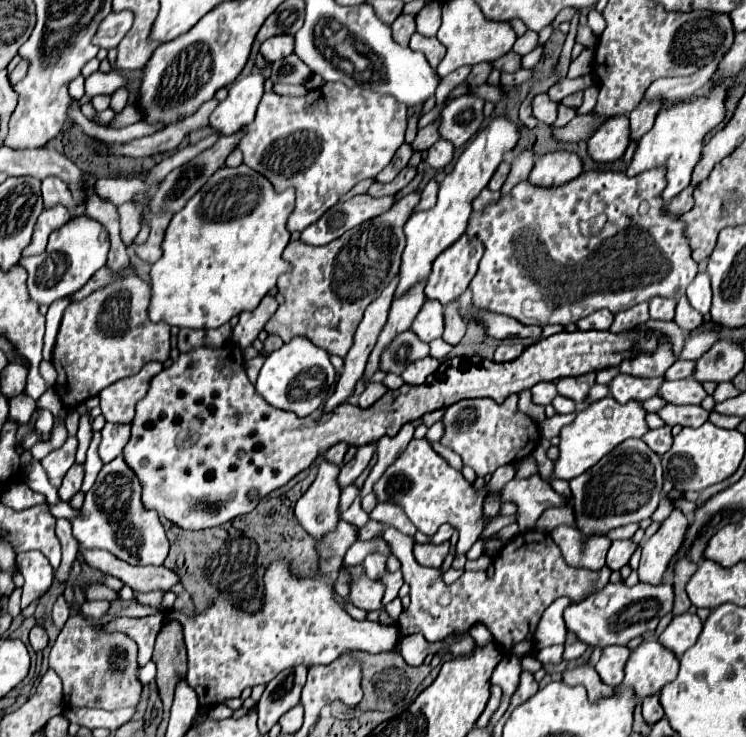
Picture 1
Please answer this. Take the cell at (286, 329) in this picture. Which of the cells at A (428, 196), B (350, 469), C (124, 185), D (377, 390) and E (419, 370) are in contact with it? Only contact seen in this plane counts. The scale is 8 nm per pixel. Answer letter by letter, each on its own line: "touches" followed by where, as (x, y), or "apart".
A: touches (418, 202)
B: apart
C: apart
D: apart
E: apart

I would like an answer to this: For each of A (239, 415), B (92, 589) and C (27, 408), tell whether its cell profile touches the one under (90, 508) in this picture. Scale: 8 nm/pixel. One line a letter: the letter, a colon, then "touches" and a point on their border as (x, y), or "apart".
A: touches (140, 486)
B: apart
C: apart

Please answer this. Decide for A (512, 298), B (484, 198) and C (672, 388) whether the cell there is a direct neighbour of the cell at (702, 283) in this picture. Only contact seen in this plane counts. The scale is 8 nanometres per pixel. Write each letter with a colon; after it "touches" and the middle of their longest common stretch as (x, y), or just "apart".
A: touches (690, 282)
B: apart
C: apart

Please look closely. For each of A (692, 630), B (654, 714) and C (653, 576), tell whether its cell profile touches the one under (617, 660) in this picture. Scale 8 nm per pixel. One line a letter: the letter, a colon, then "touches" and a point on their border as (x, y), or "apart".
A: apart
B: apart
C: apart

